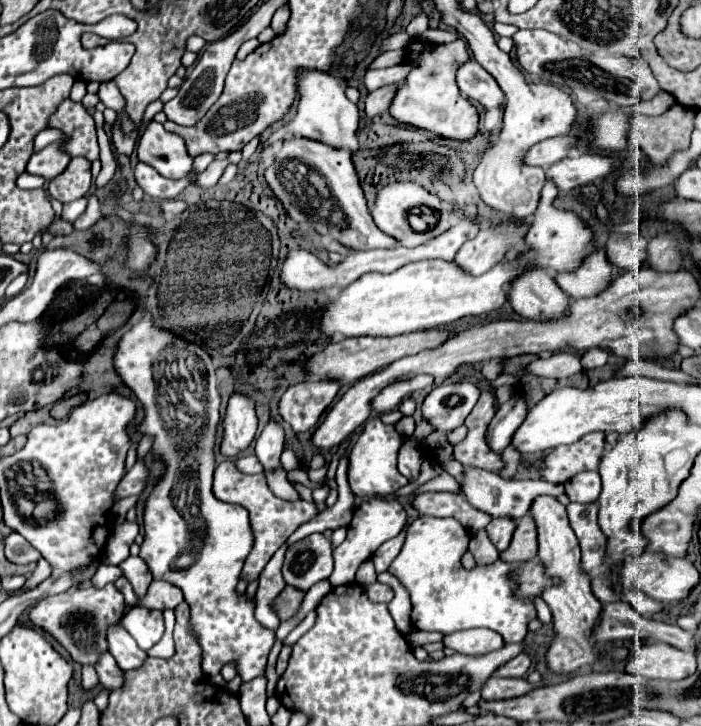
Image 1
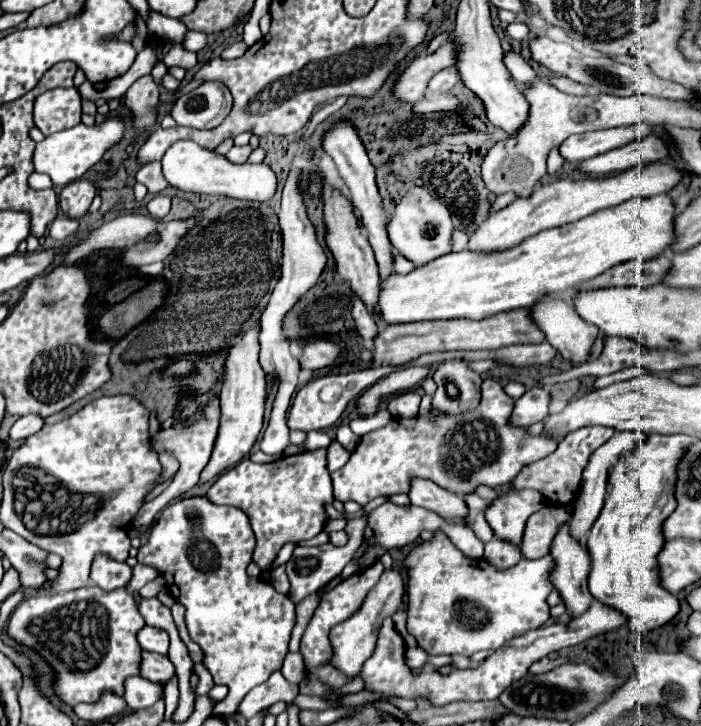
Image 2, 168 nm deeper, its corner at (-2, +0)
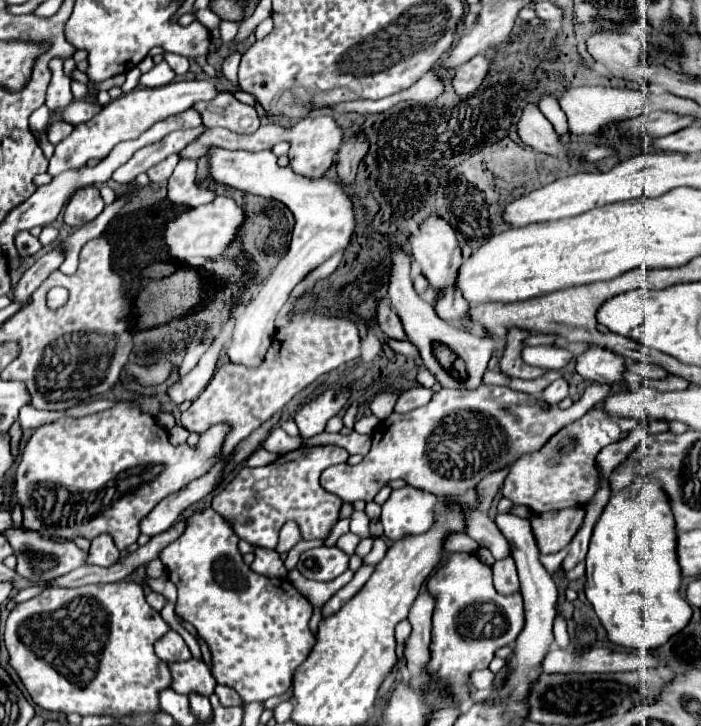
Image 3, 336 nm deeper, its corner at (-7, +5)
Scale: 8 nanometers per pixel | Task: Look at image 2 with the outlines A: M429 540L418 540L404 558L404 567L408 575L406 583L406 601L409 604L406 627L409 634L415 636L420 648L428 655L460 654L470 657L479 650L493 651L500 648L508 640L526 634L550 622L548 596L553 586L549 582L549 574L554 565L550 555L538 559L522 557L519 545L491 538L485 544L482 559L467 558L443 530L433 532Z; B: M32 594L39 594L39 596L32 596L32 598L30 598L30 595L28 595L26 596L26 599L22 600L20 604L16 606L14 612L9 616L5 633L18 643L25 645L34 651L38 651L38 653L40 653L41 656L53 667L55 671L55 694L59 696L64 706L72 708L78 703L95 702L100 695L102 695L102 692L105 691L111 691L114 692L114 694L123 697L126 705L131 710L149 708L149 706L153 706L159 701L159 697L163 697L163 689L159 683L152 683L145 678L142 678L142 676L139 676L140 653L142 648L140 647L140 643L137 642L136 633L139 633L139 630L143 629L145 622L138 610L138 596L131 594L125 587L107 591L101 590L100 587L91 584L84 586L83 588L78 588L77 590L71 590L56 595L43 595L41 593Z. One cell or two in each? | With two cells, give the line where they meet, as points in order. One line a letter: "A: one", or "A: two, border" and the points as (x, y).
A: two, border (523, 557), (513, 565), (501, 569), (483, 558)
B: two, border (138, 675), (131, 674), (123, 682), (123, 696)

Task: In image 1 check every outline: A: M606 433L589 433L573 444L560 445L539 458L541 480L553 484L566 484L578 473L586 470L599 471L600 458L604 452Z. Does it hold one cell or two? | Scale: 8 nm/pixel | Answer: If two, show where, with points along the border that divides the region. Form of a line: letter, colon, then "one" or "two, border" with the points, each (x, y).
A: one

